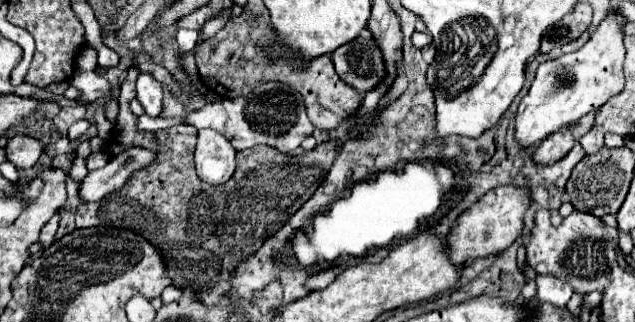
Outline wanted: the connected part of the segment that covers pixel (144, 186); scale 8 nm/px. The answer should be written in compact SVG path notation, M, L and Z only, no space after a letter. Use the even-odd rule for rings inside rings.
M129 68L125 82L121 84L119 92L119 104L121 112L117 116L117 126L111 130L111 138L105 142L105 154L109 158L119 156L125 152L125 148L147 148L155 154L155 160L133 172L131 180L123 184L121 190L115 190L111 196L105 196L103 200L79 204L75 212L75 224L77 228L89 228L89 226L103 226L105 222L115 224L119 228L129 228L141 236L145 236L155 248L161 250L167 274L179 288L193 288L197 298L201 298L205 304L215 304L223 298L225 290L229 288L229 280L235 274L235 266L253 254L261 244L273 236L291 214L295 214L319 188L319 184L325 180L335 156L339 154L341 142L321 142L313 150L303 152L299 156L281 154L271 146L253 146L249 150L237 152L237 170L233 178L223 186L211 186L195 174L193 166L193 152L195 152L195 128L193 126L173 126L159 132L145 132L137 128L137 116L129 110L129 102L135 98L135 80L139 72L135 68Z

